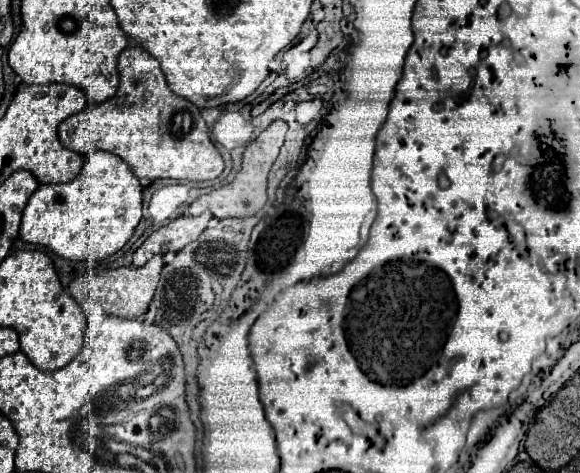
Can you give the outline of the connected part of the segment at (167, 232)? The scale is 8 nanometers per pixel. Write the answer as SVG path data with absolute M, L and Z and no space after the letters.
M204 211L198 217L188 217L182 215L174 221L170 221L168 225L160 227L158 231L154 231L134 253L134 265L142 267L152 255L156 253L166 253L166 251L180 251L186 245L190 245L192 241L196 241L200 237L200 233L206 229L208 221L212 219L210 211Z

